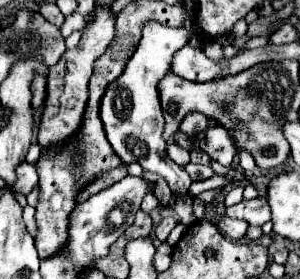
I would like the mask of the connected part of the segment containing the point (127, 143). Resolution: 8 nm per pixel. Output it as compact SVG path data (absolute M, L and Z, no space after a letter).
M153 21L147 23L137 51L127 61L123 75L109 83L99 107L105 135L113 151L117 151L117 157L127 165L139 163L145 171L163 175L173 193L187 193L187 189L191 187L191 177L181 165L167 157L167 143L163 139L163 111L157 95L157 83L169 73L173 55L183 45L187 45L187 41L189 31L185 29L171 29Z

